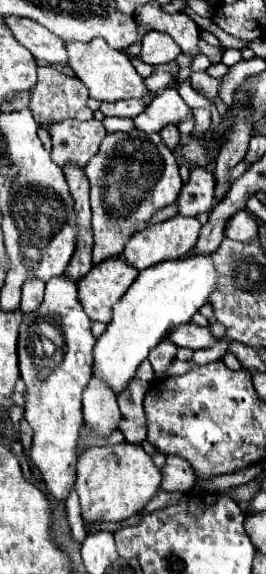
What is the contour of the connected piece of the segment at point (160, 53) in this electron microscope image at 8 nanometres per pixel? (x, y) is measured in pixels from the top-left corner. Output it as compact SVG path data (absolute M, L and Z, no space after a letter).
M147 32L143 36L143 50L139 54L139 58L147 64L163 64L169 60L175 60L181 54L179 44L169 36L169 34L161 34L161 32Z

